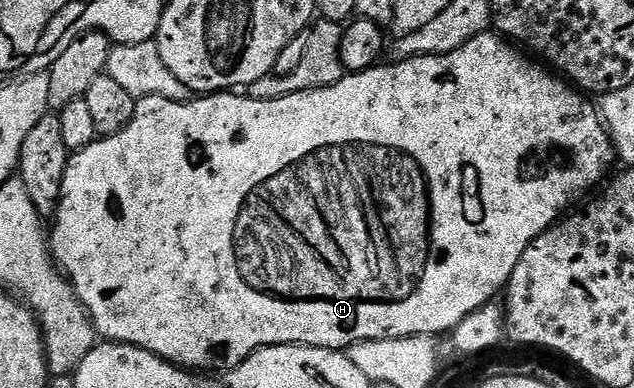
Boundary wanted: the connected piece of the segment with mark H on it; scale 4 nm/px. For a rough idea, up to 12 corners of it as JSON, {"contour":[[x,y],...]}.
{"contour":[[494,31],[140,97],[49,229],[188,371],[447,335],[608,176]]}

